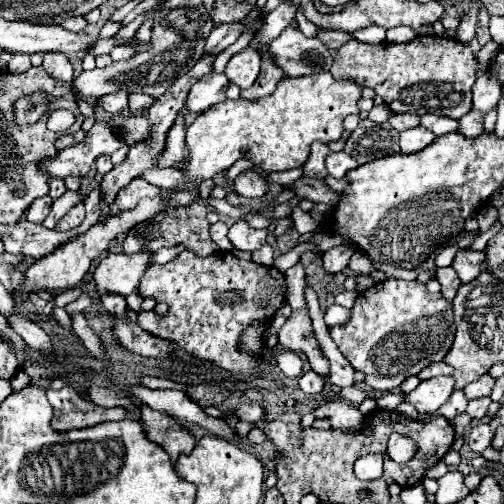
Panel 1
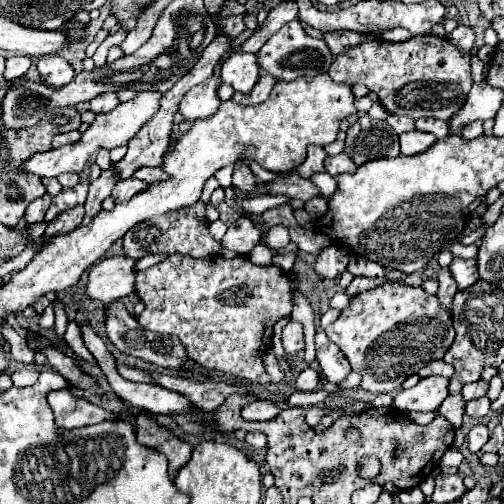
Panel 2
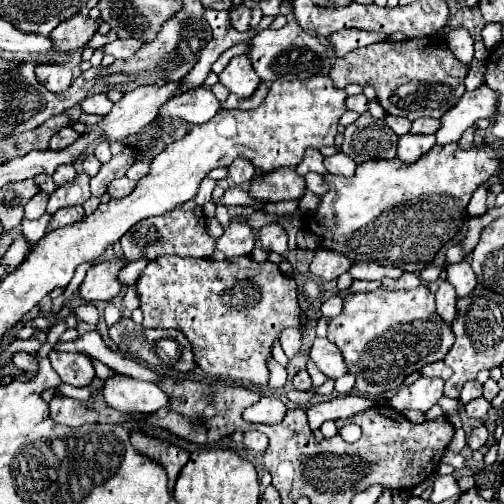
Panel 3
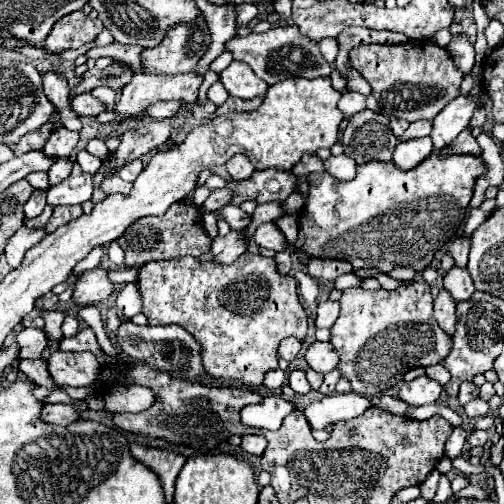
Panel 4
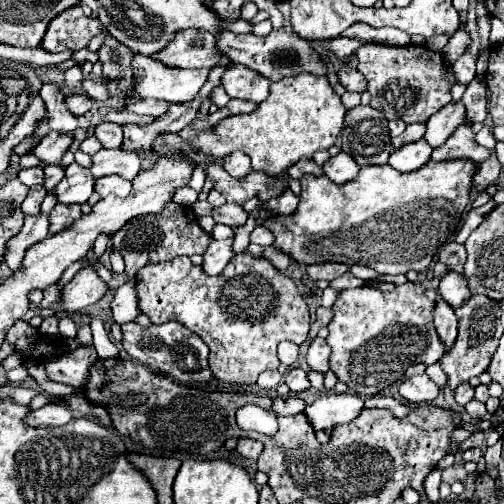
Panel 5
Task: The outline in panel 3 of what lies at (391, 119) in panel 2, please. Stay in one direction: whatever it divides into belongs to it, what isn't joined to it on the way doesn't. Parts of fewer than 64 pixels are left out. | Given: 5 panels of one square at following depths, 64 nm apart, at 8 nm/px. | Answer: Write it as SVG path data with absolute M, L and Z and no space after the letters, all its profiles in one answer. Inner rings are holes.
M386 116L386 122L390 124L390 128L392 128L398 136L410 132L410 124L412 124L408 118L394 118L394 116Z

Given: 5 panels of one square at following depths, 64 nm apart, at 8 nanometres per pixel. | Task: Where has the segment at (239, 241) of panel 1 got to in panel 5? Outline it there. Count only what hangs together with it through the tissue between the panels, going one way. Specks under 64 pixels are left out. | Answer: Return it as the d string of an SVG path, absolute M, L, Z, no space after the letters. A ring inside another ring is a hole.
M232 238L228 240L212 240L212 244L208 246L208 252L204 254L204 272L218 274L226 268L226 264L234 258L234 250L232 250Z

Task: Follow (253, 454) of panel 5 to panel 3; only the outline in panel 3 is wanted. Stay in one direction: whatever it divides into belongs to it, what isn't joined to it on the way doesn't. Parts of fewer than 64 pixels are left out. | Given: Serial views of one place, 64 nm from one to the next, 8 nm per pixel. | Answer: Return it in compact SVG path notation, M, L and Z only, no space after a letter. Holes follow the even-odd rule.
M246 432L244 434L244 446L250 450L256 450L256 452L264 452L268 446L268 438L260 432Z

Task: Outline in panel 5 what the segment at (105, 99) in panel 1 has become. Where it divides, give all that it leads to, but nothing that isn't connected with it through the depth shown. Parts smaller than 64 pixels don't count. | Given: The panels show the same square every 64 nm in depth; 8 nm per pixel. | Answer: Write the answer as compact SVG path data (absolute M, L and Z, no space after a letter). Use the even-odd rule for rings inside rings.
M74 94L74 96L68 96L68 98L66 98L66 104L68 104L70 112L74 112L74 116L82 116L82 114L86 114L86 112L92 108L90 98L88 98L86 94Z

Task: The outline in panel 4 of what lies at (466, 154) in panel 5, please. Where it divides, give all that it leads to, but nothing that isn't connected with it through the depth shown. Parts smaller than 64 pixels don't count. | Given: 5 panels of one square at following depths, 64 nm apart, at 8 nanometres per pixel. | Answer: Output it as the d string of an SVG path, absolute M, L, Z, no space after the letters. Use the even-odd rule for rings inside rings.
M466 128L466 130L460 132L460 136L452 142L450 152L452 152L452 154L474 154L474 156L480 156L480 154L482 154L482 148L478 146L478 142L476 142L476 138L472 136L470 128Z

